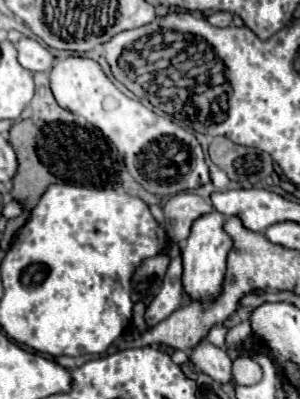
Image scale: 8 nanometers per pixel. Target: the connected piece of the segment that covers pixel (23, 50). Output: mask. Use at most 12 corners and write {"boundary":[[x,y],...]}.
{"boundary":[[34,39],[16,43],[18,61],[28,71],[50,71],[52,53]]}

